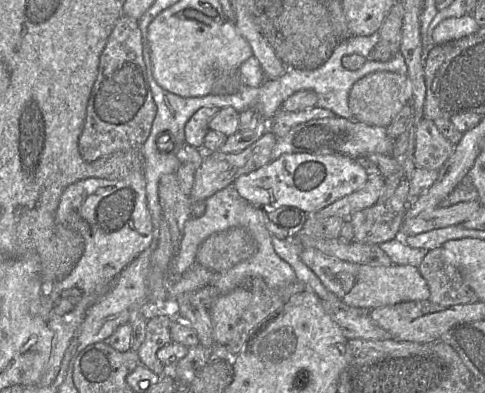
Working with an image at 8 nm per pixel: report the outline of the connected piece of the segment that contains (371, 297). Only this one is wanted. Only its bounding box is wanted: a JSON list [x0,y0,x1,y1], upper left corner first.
[300,248,428,310]

